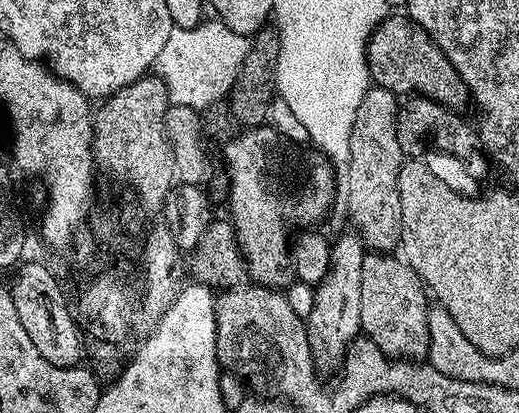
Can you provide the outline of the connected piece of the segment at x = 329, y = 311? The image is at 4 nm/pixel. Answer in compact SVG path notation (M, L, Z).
M350 234L334 240L331 270L314 288L313 309L305 318L309 345L320 368L342 364L351 344L361 335L361 261L365 248L358 234Z

